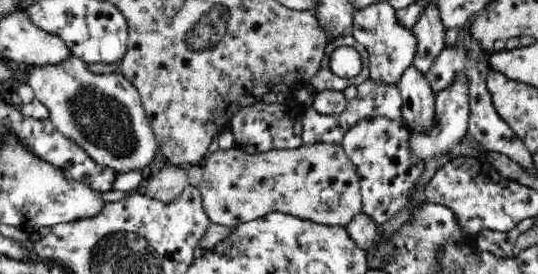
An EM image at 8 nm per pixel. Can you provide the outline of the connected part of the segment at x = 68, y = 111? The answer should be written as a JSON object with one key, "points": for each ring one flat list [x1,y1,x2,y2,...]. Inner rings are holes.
{"points":[[71,54,58,64,28,66,24,78,34,91,34,96,48,108,49,119,54,128,80,145,94,162,110,167,117,175,138,170,148,174,147,168,158,152,158,143,137,88,119,71,96,74,88,71,87,65,81,58]]}

